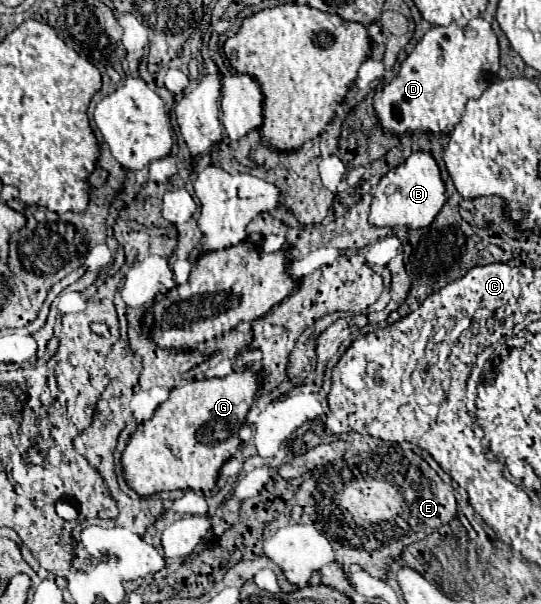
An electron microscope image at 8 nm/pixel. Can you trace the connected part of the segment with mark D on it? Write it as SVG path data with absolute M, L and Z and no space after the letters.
M474 17L468 25L458 27L456 23L448 27L432 27L414 47L414 51L402 63L398 75L382 89L382 93L374 95L374 109L378 121L384 131L402 135L406 131L430 131L430 133L444 133L458 123L468 99L476 99L486 91L486 87L496 79L498 73L498 39L492 31L490 23L484 17Z

